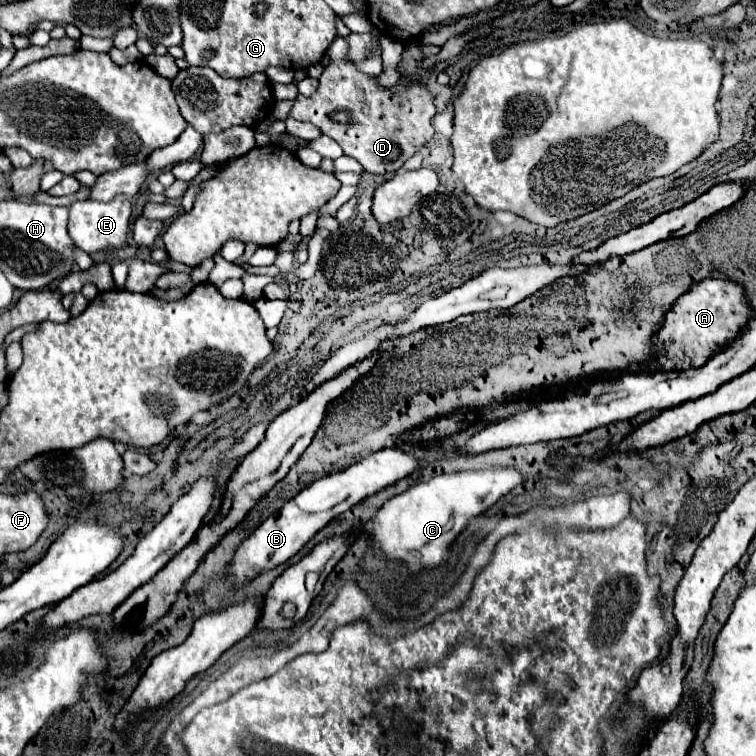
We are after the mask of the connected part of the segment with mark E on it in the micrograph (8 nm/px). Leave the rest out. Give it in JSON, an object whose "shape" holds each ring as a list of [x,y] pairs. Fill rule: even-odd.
{"shape":[[[116,196],[110,202],[96,202],[96,200],[84,200],[74,202],[70,206],[70,222],[68,232],[78,248],[92,254],[106,248],[122,248],[128,238],[128,222],[130,222],[130,210],[132,204],[126,196]]]}

